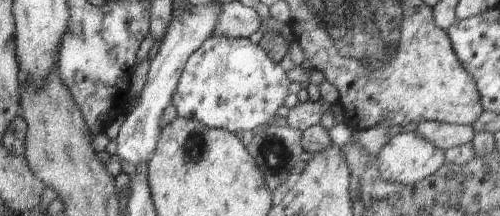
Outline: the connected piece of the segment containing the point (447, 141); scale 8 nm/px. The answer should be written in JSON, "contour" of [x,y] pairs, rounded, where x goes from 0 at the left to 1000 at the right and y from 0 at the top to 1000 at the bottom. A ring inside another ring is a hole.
{"contour":[[[840,560],[830,611],[886,699],[940,662],[950,625],[944,579],[910,579],[884,560]]]}

